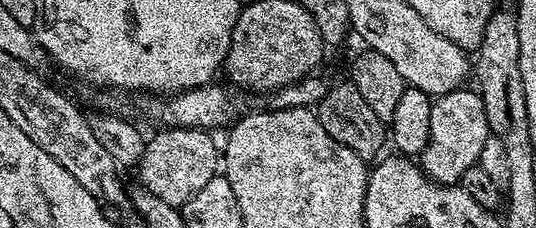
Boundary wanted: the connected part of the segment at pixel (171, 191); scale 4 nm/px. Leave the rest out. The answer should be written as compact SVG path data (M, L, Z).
M170 128L160 129L148 137L142 158L140 187L151 190L151 194L163 198L170 206L181 209L213 176L219 172L219 144L212 140L210 133L203 128Z

